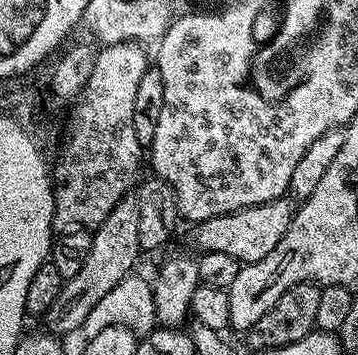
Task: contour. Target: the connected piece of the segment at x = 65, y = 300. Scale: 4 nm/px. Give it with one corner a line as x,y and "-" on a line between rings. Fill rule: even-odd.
127,198
115,206
112,214
104,218
99,228
93,229
92,250
88,250
84,266
80,266
80,271
72,274
72,278
63,283
56,302
52,302
52,306
44,314
47,324
45,327
51,333
74,332
77,328
79,331
85,325
88,314
96,310
100,298
104,298
104,294
114,292
120,281
135,271
134,263
143,251
140,246
140,230
136,227
139,219
137,199

